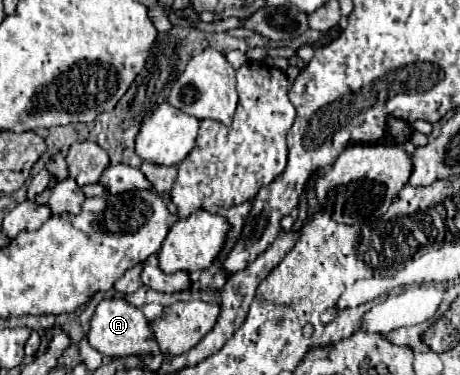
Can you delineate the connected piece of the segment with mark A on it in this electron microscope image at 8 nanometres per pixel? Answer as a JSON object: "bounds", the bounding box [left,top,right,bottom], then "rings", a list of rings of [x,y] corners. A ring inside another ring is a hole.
{"bounds":[87,299,159,357],"rings":[[[103,299],[93,317],[91,317],[91,329],[87,333],[87,339],[93,349],[107,357],[127,357],[127,355],[159,355],[159,347],[155,343],[155,335],[151,331],[149,321],[141,313],[141,309],[133,307],[125,299]]]}

